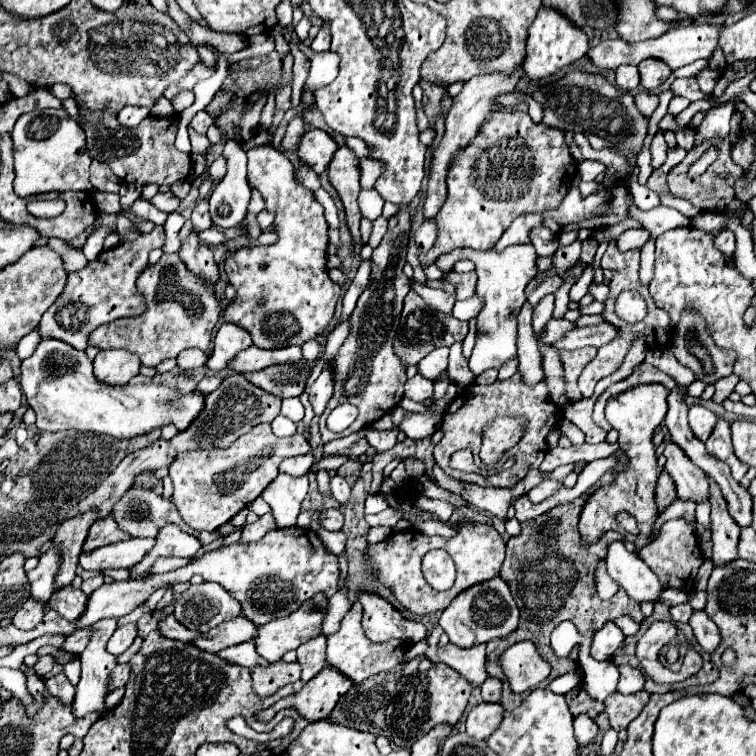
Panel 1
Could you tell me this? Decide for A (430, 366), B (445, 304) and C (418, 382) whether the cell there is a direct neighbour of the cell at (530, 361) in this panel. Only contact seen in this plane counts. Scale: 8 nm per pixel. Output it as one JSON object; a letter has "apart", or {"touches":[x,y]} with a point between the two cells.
{"A":"apart","B":"apart","C":"apart"}

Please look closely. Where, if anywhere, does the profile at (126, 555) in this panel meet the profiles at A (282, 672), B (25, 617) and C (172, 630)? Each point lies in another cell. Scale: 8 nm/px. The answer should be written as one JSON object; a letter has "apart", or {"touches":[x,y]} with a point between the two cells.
{"A":"apart","B":"apart","C":"apart"}

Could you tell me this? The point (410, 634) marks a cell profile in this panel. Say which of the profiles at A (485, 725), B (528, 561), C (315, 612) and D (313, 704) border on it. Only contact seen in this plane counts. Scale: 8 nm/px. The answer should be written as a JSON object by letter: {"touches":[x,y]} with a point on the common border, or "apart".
{"A":"apart","B":"apart","C":"apart","D":"apart"}

